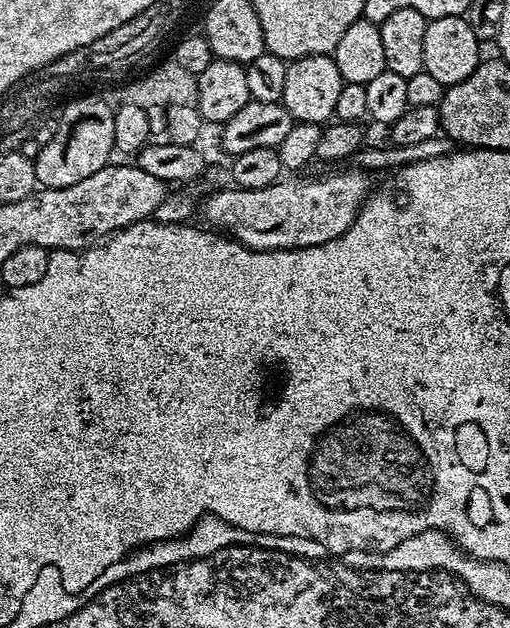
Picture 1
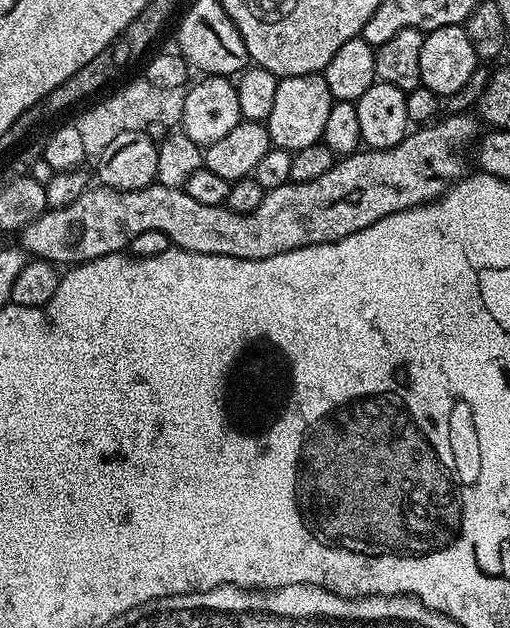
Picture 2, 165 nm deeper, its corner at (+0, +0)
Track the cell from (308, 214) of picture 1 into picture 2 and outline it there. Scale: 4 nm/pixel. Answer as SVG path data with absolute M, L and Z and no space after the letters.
M472 114L445 115L427 126L409 131L404 140L398 142L398 146L357 150L351 156L337 159L333 167L326 170L326 174L314 181L289 182L286 186L278 186L278 190L265 192L262 202L258 202L258 210L246 214L238 214L223 204L206 206L198 202L198 198L190 198L183 187L171 188L154 183L149 188L127 192L92 186L70 206L49 208L42 213L19 233L18 240L27 253L49 260L57 266L75 266L85 260L108 256L111 252L124 252L132 245L134 238L138 238L138 234L146 234L146 230L162 230L162 234L170 237L173 245L182 250L247 260L270 258L274 254L315 244L333 244L370 226L375 220L407 208L416 208L420 204L431 204L440 199L456 181L463 180L466 175L464 147L468 143L469 147L477 139L476 124L477 117Z

